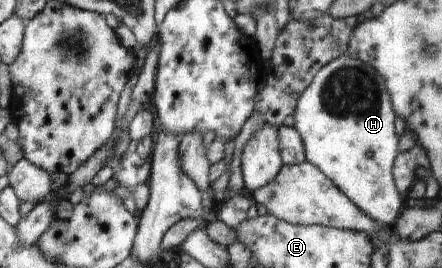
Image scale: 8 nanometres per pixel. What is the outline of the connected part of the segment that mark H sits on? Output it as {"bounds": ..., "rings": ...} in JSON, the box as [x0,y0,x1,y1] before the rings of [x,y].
{"bounds":[294,55,401,228],"rings":[[[342,55],[325,64],[299,96],[294,128],[304,140],[307,160],[335,182],[349,200],[380,226],[391,228],[401,212],[394,177],[399,138],[385,78],[372,65]]]}

